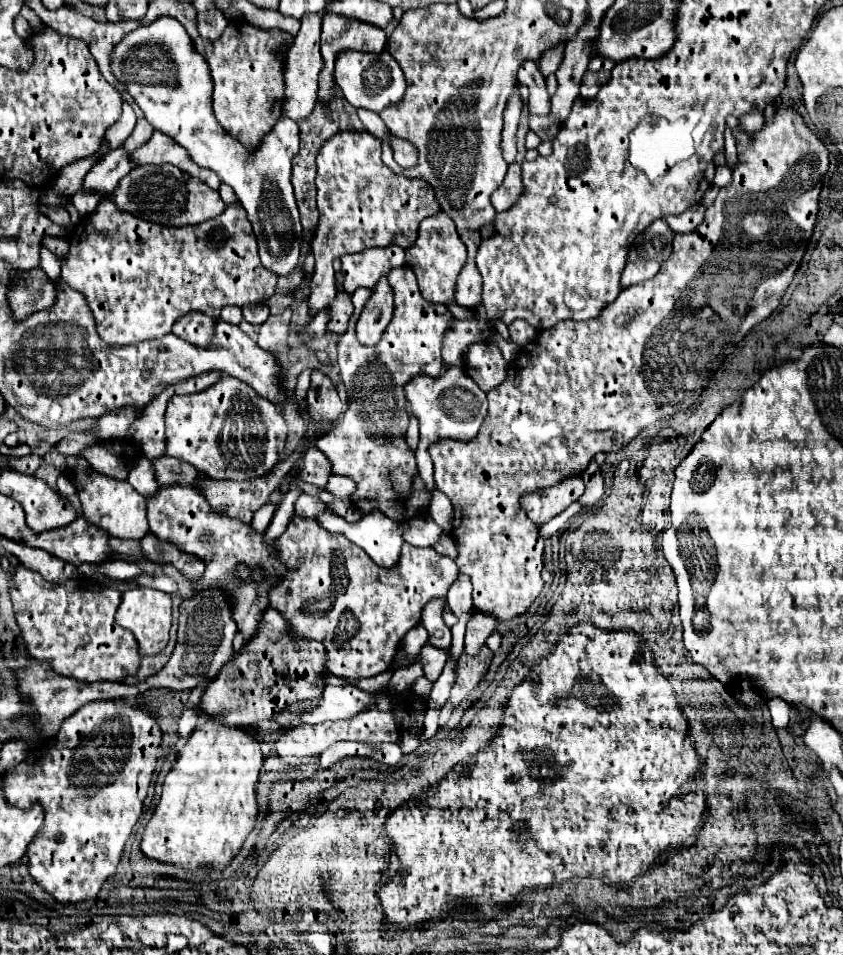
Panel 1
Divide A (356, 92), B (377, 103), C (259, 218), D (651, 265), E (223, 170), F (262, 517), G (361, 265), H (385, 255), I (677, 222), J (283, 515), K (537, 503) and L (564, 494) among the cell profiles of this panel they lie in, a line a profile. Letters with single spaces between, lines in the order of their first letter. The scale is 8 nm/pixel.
A B
C E
D
F
G H
I
J
K L

